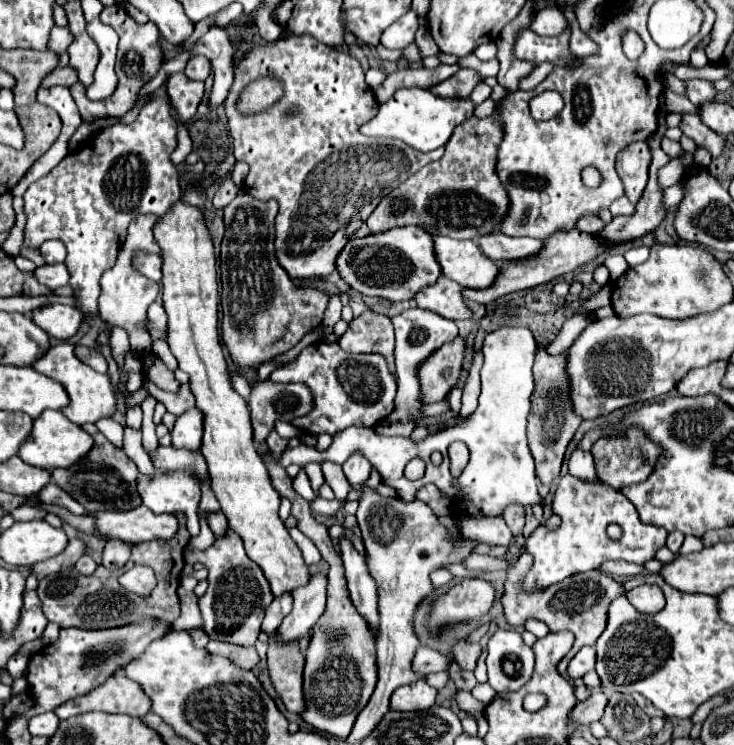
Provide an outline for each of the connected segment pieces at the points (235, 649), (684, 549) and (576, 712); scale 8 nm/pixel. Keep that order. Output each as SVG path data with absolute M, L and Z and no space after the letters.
M209 640L207 650L209 650L211 654L227 656L229 660L237 662L237 664L243 666L243 668L255 668L257 662L259 662L257 650L251 650L251 648L245 648L245 646L235 646L235 644L221 642L221 640Z
M686 536L679 550L679 555L686 555L692 552L700 551L704 548L700 538L694 536Z
M595 690L595 692L591 692L591 696L587 700L575 704L569 720L577 726L589 726L591 722L601 720L605 706L607 706L607 696L601 690Z

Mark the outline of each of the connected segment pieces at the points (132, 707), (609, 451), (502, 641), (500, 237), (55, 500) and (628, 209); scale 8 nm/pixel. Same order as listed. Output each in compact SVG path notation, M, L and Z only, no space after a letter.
M117 672L111 680L99 686L95 692L81 696L79 700L69 700L61 704L55 714L61 720L71 716L79 716L85 712L109 712L109 714L129 714L129 716L145 716L151 712L151 700L143 692L143 688Z
M629 428L627 436L603 436L599 438L593 448L591 454L595 458L595 468L597 468L597 476L609 484L611 488L625 488L629 484L635 482L645 482L649 478L649 474L653 472L655 462L659 460L659 456L663 454L663 448L659 444L653 444L653 440L647 436L647 432L643 432L641 428Z
M495 630L489 636L487 676L493 690L519 690L531 680L535 654L517 630Z
M493 232L491 236L483 236L479 248L483 248L485 256L491 260L523 260L541 252L545 240L537 238L511 238L503 232Z
M53 482L47 488L43 488L43 492L37 496L37 500L47 500L49 504L63 504L63 508L71 508L71 512L75 512L75 514L85 514L85 508Z
M623 196L623 198L619 198L617 202L611 204L611 214L613 214L613 216L619 216L619 214L631 214L633 208L635 208L635 206Z

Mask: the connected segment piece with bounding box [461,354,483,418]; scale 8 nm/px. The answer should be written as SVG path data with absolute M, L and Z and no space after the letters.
M475 354L467 384L463 388L463 406L461 406L461 418L467 418L469 414L473 414L473 410L477 408L477 398L479 398L479 368L483 366L483 356Z

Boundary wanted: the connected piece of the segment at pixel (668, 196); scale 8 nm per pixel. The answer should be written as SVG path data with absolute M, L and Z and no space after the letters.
M679 180L677 184L673 184L665 190L665 206L673 210L681 202L681 198L683 198L683 180Z

